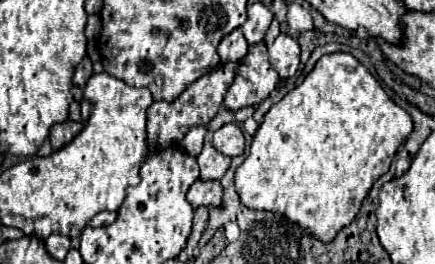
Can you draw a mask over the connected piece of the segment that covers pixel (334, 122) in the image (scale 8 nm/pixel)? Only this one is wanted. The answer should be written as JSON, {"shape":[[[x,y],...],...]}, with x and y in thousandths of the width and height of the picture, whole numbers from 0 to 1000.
{"shape":[[[795,197],[749,205],[690,326],[611,424],[607,462],[579,523],[575,583],[543,636],[538,705],[556,773],[570,788],[639,803],[690,848],[717,902],[754,924],[814,833],[855,697],[892,652],[915,553],[943,500],[943,432],[901,386],[837,242]]]}

